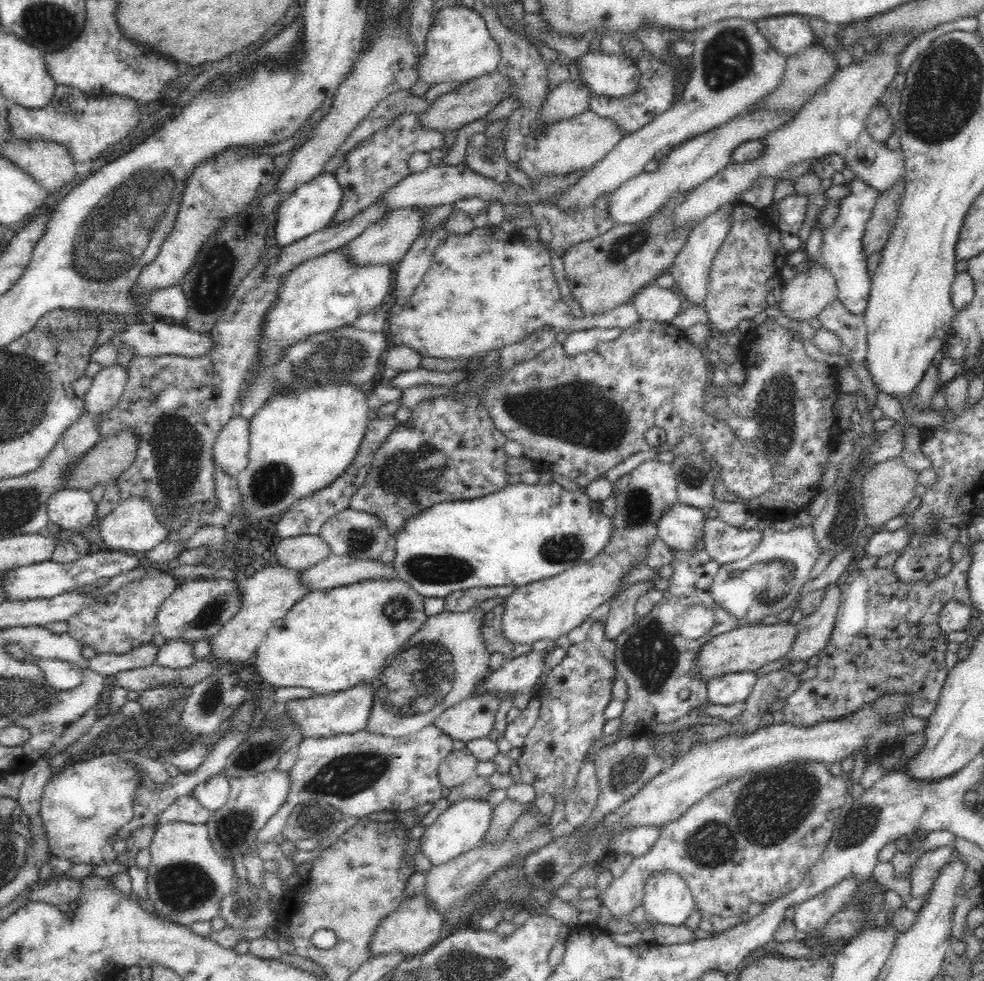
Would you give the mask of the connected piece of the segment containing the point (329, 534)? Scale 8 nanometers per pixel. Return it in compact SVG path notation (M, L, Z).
M346 510L338 512L330 517L318 532L320 538L328 543L330 552L336 556L349 556L358 560L374 560L384 552L386 542L391 539L391 534L384 527L384 523L380 523L376 516L367 514L366 512L358 512Z

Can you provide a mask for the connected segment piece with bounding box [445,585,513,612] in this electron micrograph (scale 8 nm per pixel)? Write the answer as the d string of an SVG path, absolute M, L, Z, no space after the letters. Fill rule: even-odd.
M512 585L468 588L466 590L454 591L445 598L445 610L450 612L467 611L471 608L478 607L487 598L497 596L505 598L512 591Z

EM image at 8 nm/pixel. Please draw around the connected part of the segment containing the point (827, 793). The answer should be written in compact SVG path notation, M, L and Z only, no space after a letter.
M806 761L797 763L786 763L782 766L771 768L766 771L753 772L744 775L742 778L737 778L716 788L695 802L684 814L678 816L676 820L672 820L668 824L661 827L659 839L656 844L650 849L650 852L639 857L634 857L631 864L626 868L625 872L619 878L613 880L613 883L605 890L602 904L610 911L614 921L628 924L628 920L635 909L642 905L642 888L644 888L644 880L652 874L652 872L662 872L662 870L671 870L680 875L692 891L696 911L702 914L702 917L712 923L713 933L722 933L738 924L741 924L742 913L746 913L750 904L753 902L767 903L787 895L792 892L802 879L805 879L807 872L819 862L823 855L824 849L827 847L828 841L833 835L835 829L836 817L840 814L841 808L846 804L846 783L841 776L832 776L828 771L829 767L824 763L809 763Z

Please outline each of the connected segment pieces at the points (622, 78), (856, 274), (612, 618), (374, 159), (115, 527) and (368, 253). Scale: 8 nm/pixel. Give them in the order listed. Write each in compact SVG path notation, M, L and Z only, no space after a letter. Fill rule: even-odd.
M591 49L576 58L579 78L593 95L608 99L623 99L634 96L640 84L640 71L630 57L602 54Z
M854 176L852 180L846 180L844 185L848 187L848 193L838 199L838 215L823 232L820 262L834 275L837 298L852 314L864 316L871 277L866 271L867 258L862 253L862 240L866 229L865 223L868 222L868 218L872 214L872 208L874 208L880 192L868 186L857 176Z
M638 582L625 588L615 599L609 601L609 611L603 618L606 639L614 641L636 622L635 604L646 590L652 588L655 588L653 582Z
M398 113L386 126L371 134L366 140L357 142L354 148L347 152L346 160L337 168L335 173L336 180L340 183L343 197L330 226L338 225L345 220L354 218L359 212L376 202L388 188L392 188L394 184L400 182L411 173L410 169L408 169L408 159L414 152L429 153L432 149L442 149L444 148L442 138L444 138L442 131L422 127L417 113Z
M132 498L119 502L118 507L98 523L98 533L103 548L112 551L130 551L141 554L152 550L156 544L164 541L168 529L157 520L148 500Z
M399 208L390 210L379 223L366 228L356 238L350 242L342 244L336 251L340 251L352 265L383 265L398 262L410 248L412 242L416 240L422 230L422 219L420 219L421 208Z

